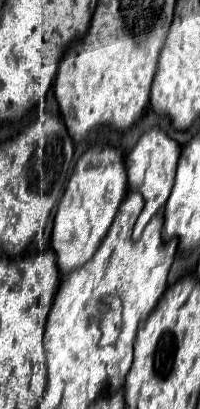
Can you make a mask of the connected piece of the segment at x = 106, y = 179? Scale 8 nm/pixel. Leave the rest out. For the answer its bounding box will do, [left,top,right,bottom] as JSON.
[52,145,128,275]

